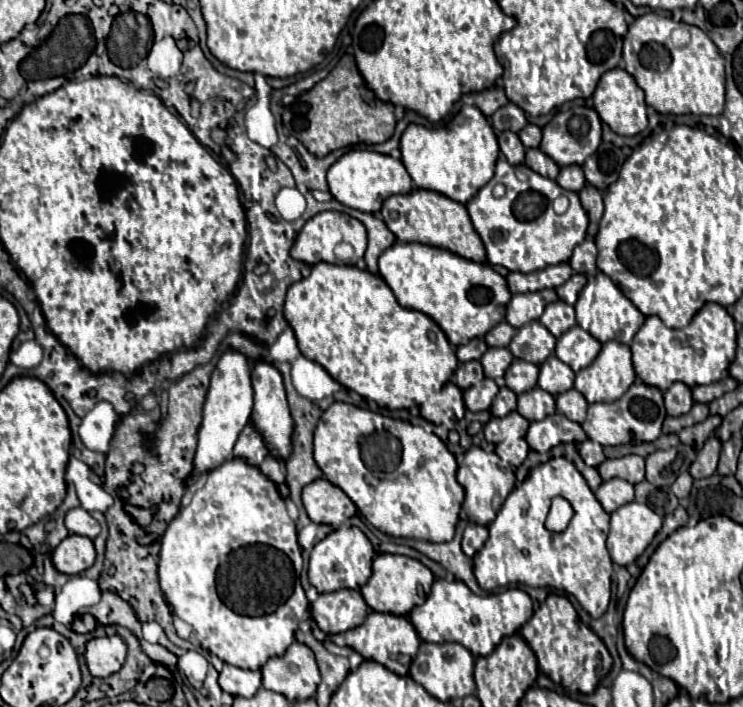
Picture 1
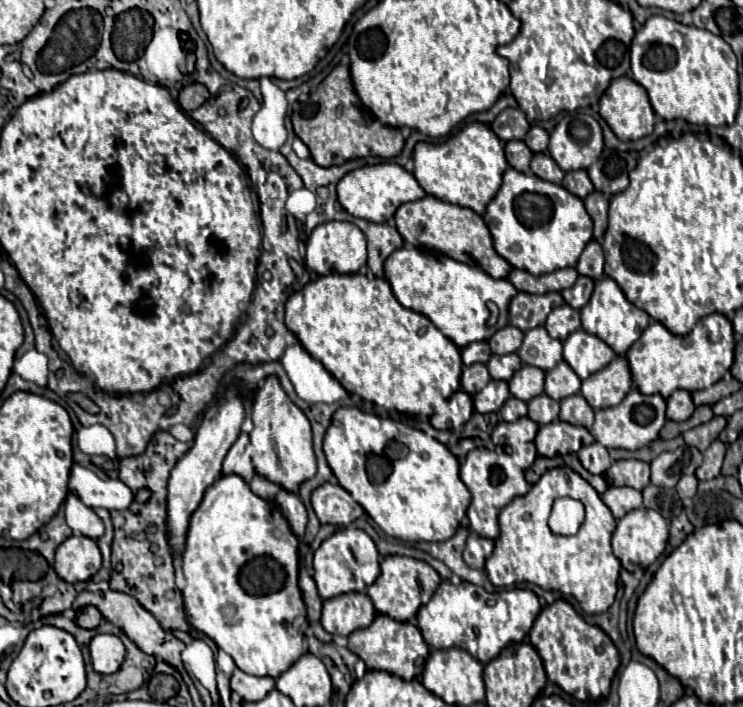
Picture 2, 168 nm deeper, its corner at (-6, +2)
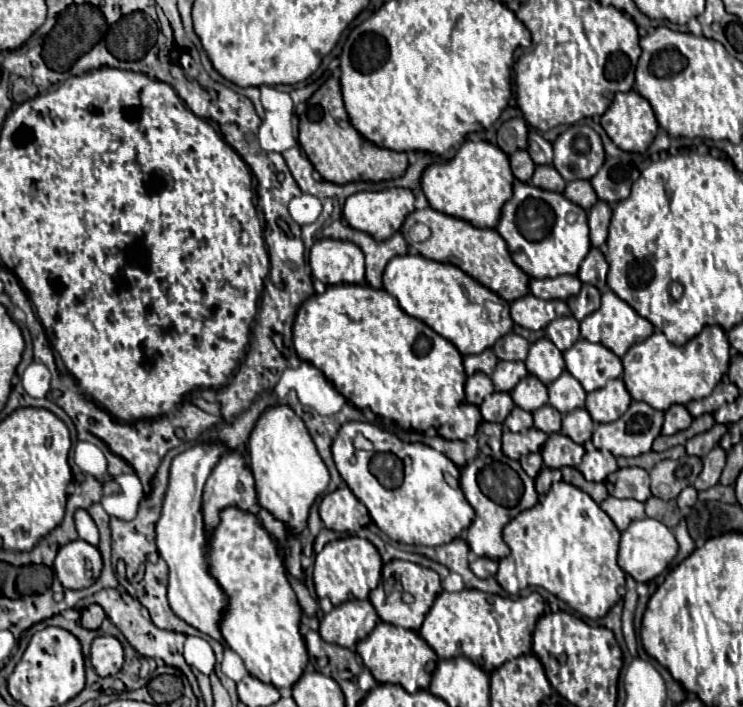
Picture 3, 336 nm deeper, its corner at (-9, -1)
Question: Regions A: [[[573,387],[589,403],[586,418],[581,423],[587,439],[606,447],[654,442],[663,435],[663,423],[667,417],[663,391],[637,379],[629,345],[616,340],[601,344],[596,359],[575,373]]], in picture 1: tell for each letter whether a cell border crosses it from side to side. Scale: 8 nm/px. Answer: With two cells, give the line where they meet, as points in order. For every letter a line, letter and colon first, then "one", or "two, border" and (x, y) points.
A: two, border (637, 379), (612, 401), (593, 401), (589, 403)

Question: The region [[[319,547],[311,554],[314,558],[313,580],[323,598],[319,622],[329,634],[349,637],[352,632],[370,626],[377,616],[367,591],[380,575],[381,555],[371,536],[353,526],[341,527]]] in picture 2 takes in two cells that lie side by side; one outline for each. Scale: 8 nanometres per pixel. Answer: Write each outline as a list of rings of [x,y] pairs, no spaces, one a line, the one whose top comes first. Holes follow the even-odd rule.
[[[341,527],[324,540],[317,550],[311,554],[314,558],[314,570],[311,568],[317,591],[323,600],[339,596],[347,592],[367,593],[368,587],[380,575],[381,555],[371,536],[360,528]]]
[[[347,592],[323,600],[319,622],[326,632],[333,636],[347,636],[366,628],[377,616],[367,593]]]

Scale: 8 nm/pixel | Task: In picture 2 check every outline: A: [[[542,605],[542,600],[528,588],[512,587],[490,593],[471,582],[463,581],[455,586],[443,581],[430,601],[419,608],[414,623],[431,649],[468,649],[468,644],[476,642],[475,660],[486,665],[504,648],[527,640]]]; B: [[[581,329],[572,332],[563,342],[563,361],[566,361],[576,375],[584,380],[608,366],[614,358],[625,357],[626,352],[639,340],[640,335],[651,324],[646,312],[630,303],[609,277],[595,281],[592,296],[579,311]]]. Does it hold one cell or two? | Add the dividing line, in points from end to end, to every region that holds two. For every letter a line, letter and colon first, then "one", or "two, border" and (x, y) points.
A: one
B: two, border (581, 329), (596, 335), (617, 356)

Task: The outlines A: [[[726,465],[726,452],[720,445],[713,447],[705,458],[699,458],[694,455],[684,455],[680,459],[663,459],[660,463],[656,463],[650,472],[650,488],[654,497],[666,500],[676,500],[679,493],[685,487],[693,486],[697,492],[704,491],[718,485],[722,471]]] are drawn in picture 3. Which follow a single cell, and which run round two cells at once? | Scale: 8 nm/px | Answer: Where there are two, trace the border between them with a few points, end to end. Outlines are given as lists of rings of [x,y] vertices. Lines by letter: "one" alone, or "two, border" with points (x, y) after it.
A: two, border (702, 458), (700, 473), (692, 485)

